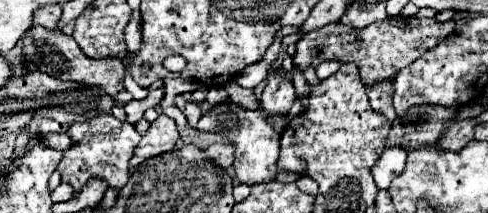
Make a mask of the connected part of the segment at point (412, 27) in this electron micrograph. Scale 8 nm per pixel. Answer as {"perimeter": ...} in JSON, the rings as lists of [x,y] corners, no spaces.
{"perimeter":[[[389,17],[379,23],[371,23],[363,29],[347,27],[343,23],[329,23],[327,27],[321,27],[319,31],[307,33],[297,43],[297,53],[293,57],[293,65],[305,71],[307,67],[317,67],[323,61],[353,61],[359,69],[361,83],[365,87],[371,87],[379,81],[389,81],[395,77],[395,73],[409,63],[413,63],[423,51],[435,47],[445,37],[455,33],[457,23],[451,21],[437,21],[437,19],[417,19],[417,17]]]}

